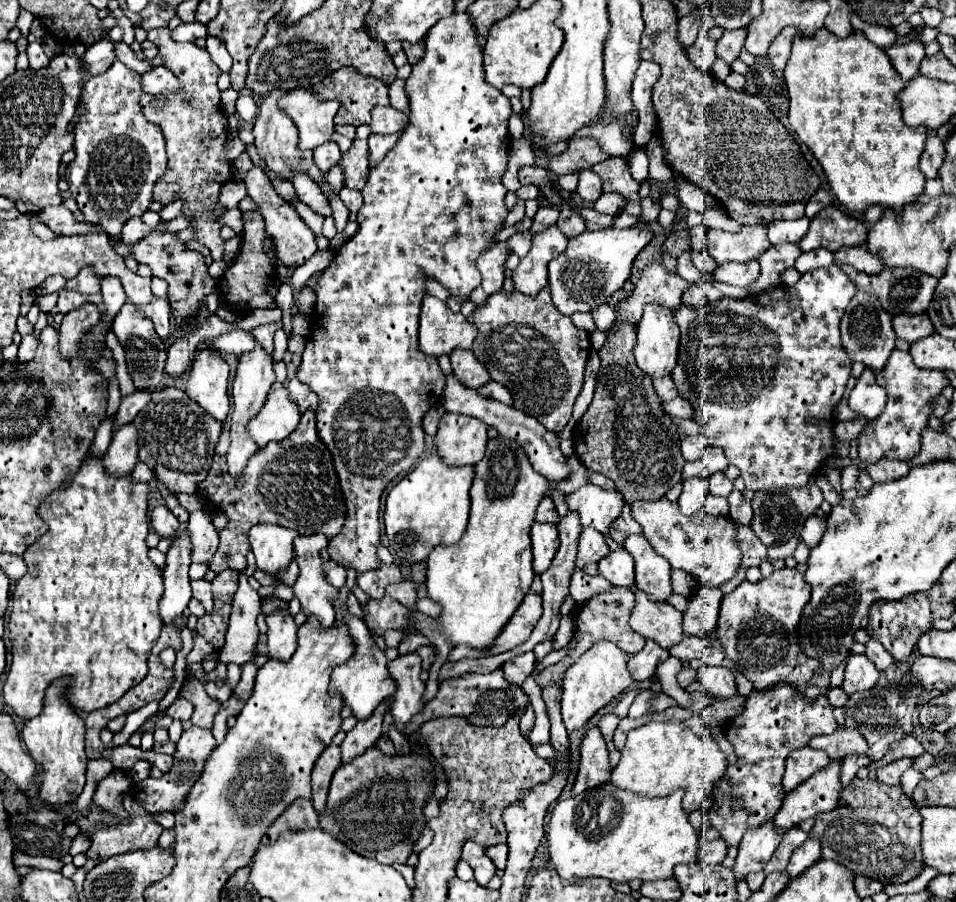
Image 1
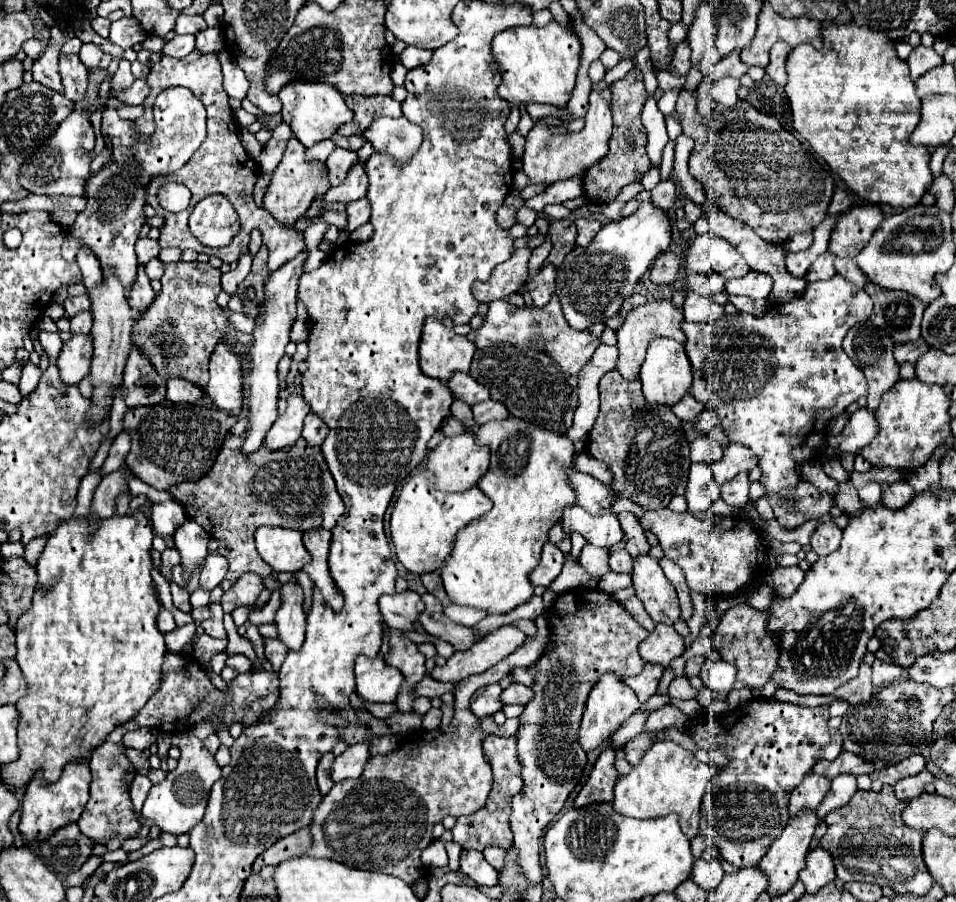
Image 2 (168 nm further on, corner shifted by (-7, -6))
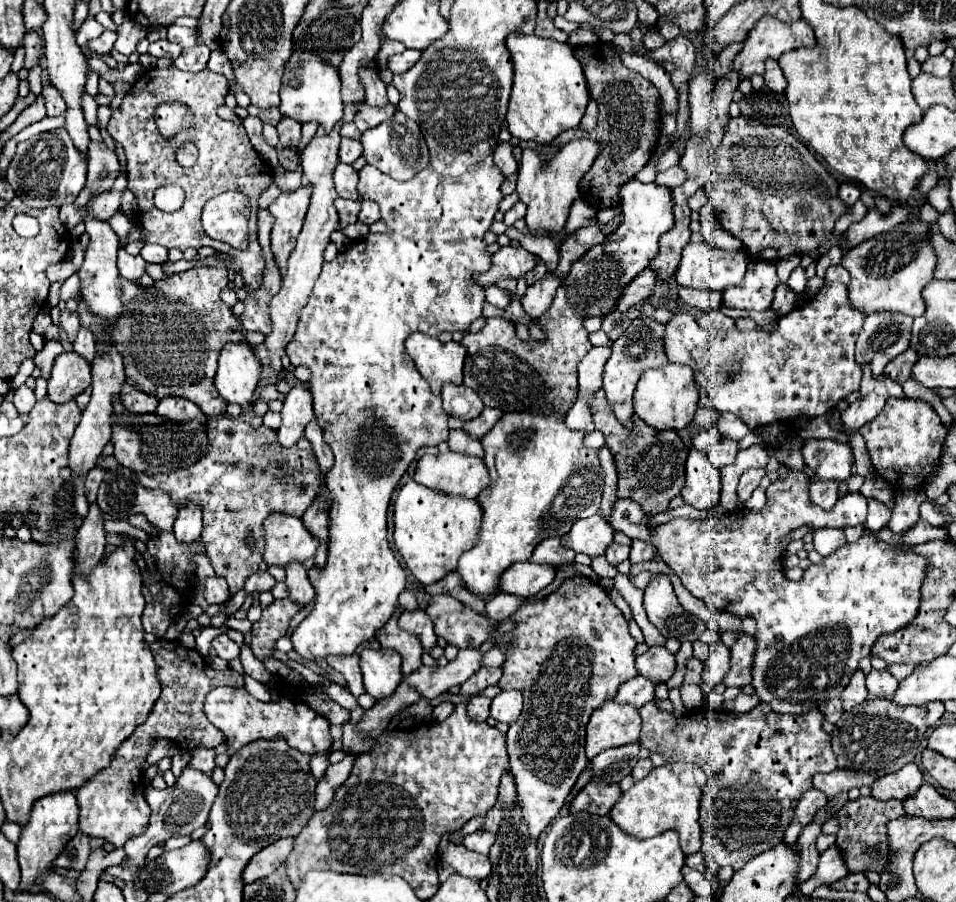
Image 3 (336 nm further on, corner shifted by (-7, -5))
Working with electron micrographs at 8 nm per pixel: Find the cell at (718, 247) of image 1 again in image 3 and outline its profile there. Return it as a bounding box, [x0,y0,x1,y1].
[677,242,747,290]

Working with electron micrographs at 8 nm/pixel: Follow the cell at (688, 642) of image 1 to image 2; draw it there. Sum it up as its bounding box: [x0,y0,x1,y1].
[685,657,705,677]

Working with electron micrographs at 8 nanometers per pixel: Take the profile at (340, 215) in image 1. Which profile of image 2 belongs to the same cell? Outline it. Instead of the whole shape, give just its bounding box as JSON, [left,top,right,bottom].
[263,137,329,227]

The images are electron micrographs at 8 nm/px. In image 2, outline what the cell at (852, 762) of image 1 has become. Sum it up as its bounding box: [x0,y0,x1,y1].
[815,775,857,819]

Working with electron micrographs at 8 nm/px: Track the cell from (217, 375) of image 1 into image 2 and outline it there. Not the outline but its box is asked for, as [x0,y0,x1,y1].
[207,343,243,415]

